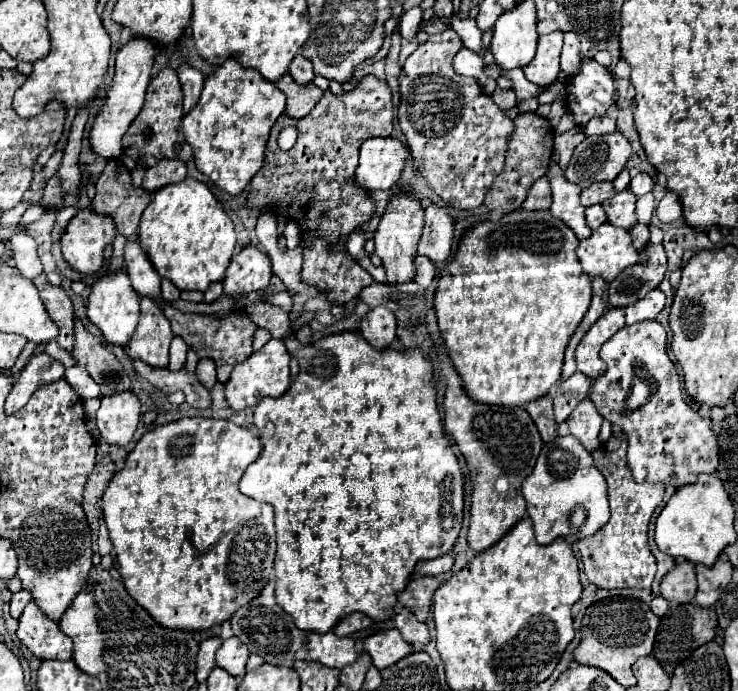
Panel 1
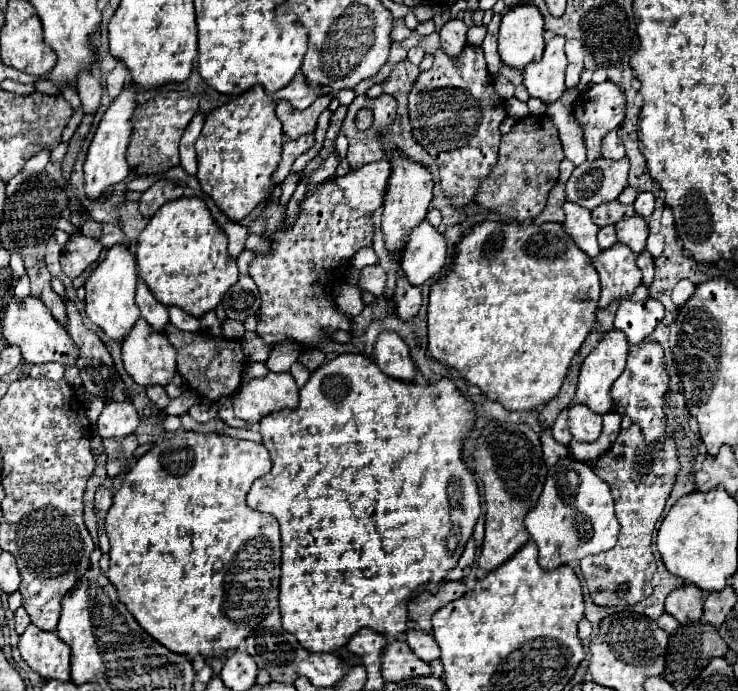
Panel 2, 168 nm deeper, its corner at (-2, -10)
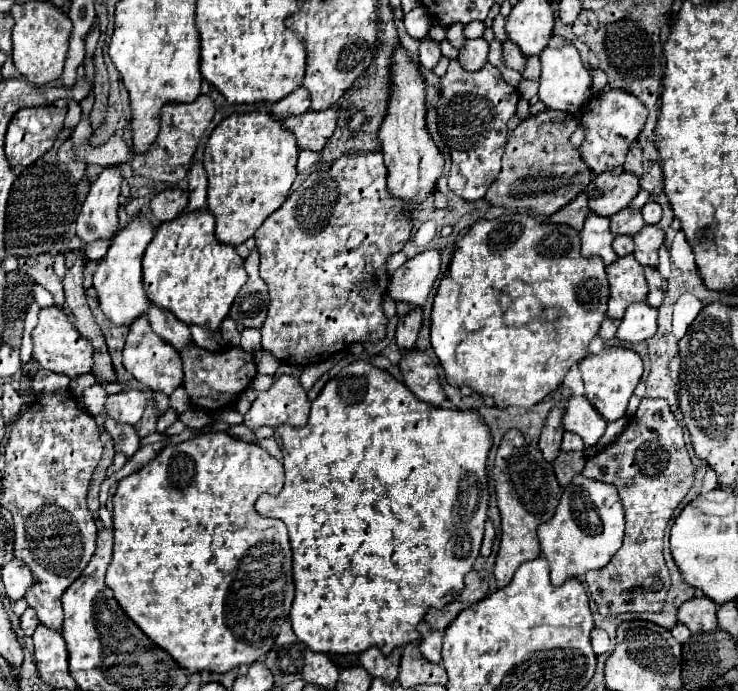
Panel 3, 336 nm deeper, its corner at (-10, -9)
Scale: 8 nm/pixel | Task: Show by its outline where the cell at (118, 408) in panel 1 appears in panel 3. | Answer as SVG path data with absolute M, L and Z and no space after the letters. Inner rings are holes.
M124 389L116 395L108 395L106 413L118 423L136 425L142 419L146 405L146 395L138 389Z

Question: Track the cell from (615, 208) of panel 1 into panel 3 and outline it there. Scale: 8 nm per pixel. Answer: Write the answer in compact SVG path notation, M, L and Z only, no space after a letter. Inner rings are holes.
M644 225L638 235L634 235L634 255L640 265L658 265L658 247L664 243L664 231L656 225Z

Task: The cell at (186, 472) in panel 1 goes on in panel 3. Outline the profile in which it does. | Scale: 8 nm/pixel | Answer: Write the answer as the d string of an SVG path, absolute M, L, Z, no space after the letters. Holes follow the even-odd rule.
M208 433L196 435L182 443L166 445L148 465L132 475L124 477L118 483L118 489L112 497L114 503L114 553L106 571L106 585L114 591L114 597L128 613L128 617L154 641L158 647L164 647L180 667L190 673L200 671L216 671L226 673L240 665L250 665L254 661L262 661L262 657L270 651L282 623L288 619L290 605L294 599L294 581L292 581L292 551L288 543L286 525L280 519L268 519L254 511L254 503L258 495L272 493L276 495L284 485L284 467L278 459L274 459L268 451L258 447L256 443L246 443L230 437L228 433Z

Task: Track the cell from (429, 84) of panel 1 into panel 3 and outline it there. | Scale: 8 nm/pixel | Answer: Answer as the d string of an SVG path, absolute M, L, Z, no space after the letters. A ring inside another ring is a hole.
M450 59L446 75L438 87L438 133L450 151L452 167L448 187L462 199L482 199L490 183L500 173L500 159L506 147L506 123L516 113L518 91L502 81L502 73L492 63L478 71L466 71L456 59Z

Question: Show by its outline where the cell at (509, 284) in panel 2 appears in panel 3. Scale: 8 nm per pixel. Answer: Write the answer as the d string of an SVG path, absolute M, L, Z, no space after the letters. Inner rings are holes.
M502 215L498 219L486 221L480 219L472 225L472 229L464 235L462 241L456 243L456 251L452 255L452 263L448 269L448 275L440 281L438 293L434 297L432 307L432 349L436 357L440 359L440 365L446 373L446 381L450 385L470 385L482 395L492 395L500 407L532 407L538 401L542 401L548 393L556 391L566 373L572 369L572 365L578 365L586 353L590 341L598 335L600 323L606 315L606 303L608 303L608 281L604 275L604 261L600 257L582 257L580 255L580 237L578 231L574 231L568 225L554 225L554 223L538 223L530 215Z

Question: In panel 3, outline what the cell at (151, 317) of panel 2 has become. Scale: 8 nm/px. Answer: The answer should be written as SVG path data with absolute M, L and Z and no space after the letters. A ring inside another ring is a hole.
M150 305L148 309L148 319L152 329L156 331L158 337L162 337L166 343L170 343L172 347L176 347L178 351L192 341L188 325L182 323L180 319L174 319L174 315L170 315L170 311L162 311L154 305Z

